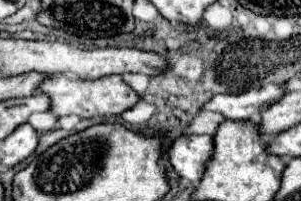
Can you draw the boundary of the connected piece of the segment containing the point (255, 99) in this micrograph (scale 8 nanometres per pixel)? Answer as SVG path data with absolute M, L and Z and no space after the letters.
M283 83L251 89L241 95L215 95L201 107L201 111L215 111L231 121L253 121L259 111L263 111L271 99L279 99L279 95L283 95Z

